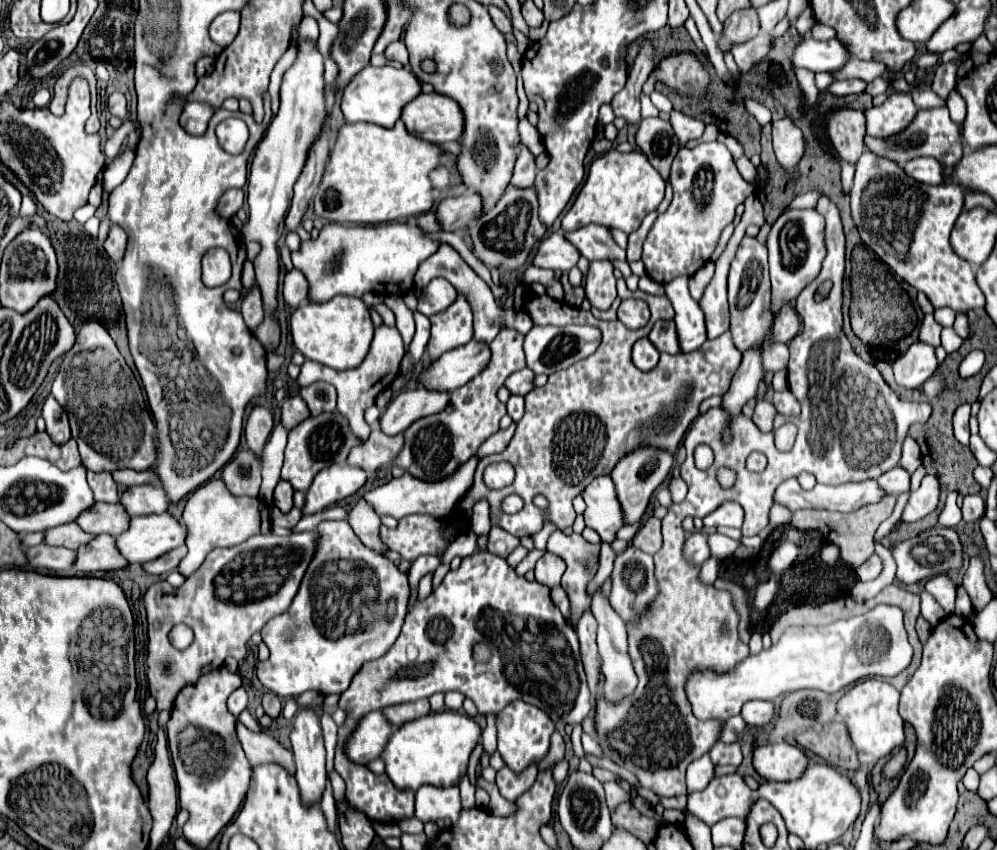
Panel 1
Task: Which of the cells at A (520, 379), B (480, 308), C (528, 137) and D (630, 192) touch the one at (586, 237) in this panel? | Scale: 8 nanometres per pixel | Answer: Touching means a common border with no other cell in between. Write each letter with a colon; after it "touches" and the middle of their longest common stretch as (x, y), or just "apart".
A: apart
B: apart
C: apart
D: touches (585, 225)

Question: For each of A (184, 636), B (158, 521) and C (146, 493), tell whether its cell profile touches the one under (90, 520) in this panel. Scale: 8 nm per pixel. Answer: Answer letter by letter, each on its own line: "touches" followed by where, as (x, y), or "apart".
A: apart
B: touches (126, 528)
C: touches (125, 508)

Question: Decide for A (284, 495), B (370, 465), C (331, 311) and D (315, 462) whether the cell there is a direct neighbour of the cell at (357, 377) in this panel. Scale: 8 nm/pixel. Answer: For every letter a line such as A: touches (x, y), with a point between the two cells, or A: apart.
A: apart
B: touches (368, 436)
C: touches (345, 368)
D: touches (349, 425)

